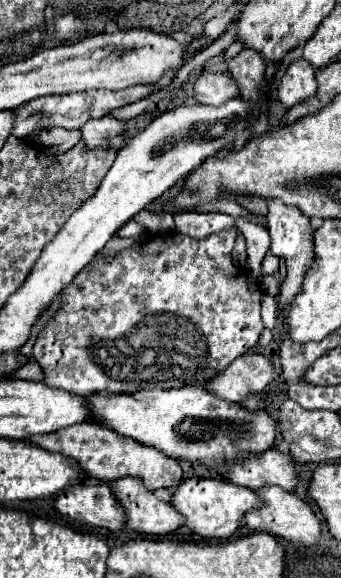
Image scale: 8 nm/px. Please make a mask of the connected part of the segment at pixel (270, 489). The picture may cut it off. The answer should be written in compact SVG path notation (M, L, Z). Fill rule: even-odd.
M264 486L264 488L258 488L256 492L262 498L264 506L256 508L256 510L252 510L252 512L248 512L244 516L246 526L250 530L268 532L268 534L272 534L276 538L284 538L284 540L290 540L290 542L302 544L302 546L312 546L312 544L318 542L318 538L320 538L320 522L318 522L314 510L304 500L300 500L292 492L282 490L280 486Z

